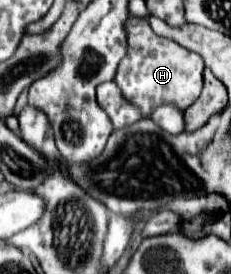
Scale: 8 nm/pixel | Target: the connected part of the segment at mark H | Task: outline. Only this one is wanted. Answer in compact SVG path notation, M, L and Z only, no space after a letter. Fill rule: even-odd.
M130 17L126 21L126 33L128 33L128 51L126 57L120 61L116 69L114 83L122 91L122 97L126 101L132 101L142 111L142 117L150 117L152 109L158 109L160 105L176 105L180 111L186 111L202 91L202 71L204 61L182 45L176 45L176 41L160 37L148 27L148 21L142 17Z

